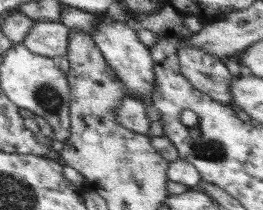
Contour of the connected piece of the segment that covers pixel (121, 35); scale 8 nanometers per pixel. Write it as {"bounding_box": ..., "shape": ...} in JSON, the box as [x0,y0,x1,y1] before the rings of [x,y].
{"bounding_box":[89,22,155,100],"shape":[[[101,22],[97,28],[91,30],[89,34],[95,42],[95,46],[99,48],[99,52],[103,54],[105,62],[113,68],[113,72],[117,74],[117,80],[121,84],[125,84],[131,90],[131,96],[137,100],[145,100],[151,98],[155,94],[155,72],[153,72],[153,58],[147,46],[143,46],[137,36],[135,30],[127,24],[121,22]]]}

